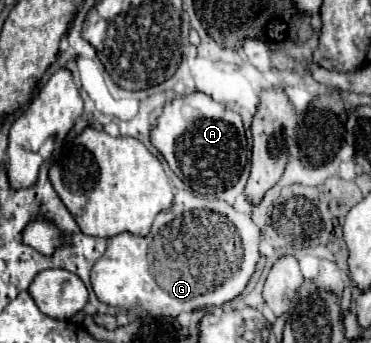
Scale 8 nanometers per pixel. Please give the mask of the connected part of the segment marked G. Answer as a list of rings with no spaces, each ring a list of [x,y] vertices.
[[[184,190],[174,192],[174,202],[168,210],[160,212],[152,224],[148,236],[134,236],[122,232],[108,240],[104,256],[94,264],[92,288],[98,300],[122,308],[122,310],[148,310],[158,316],[178,316],[180,312],[192,312],[204,306],[220,306],[236,298],[248,284],[258,254],[260,230],[252,222],[250,214],[238,212],[222,200],[210,200],[202,194],[190,194]]]

